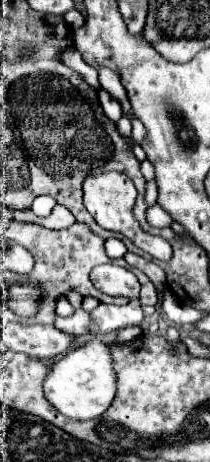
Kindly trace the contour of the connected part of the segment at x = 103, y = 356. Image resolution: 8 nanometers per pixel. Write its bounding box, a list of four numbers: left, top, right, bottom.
[44,338,116,420]

